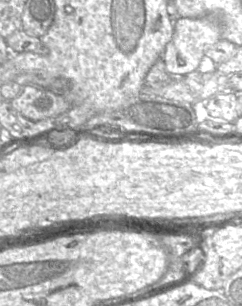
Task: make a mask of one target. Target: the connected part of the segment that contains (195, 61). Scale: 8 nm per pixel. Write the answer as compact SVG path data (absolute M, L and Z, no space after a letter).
M174 17L173 25L173 36L162 53L166 71L177 77L204 67L206 50L222 39L216 21Z

